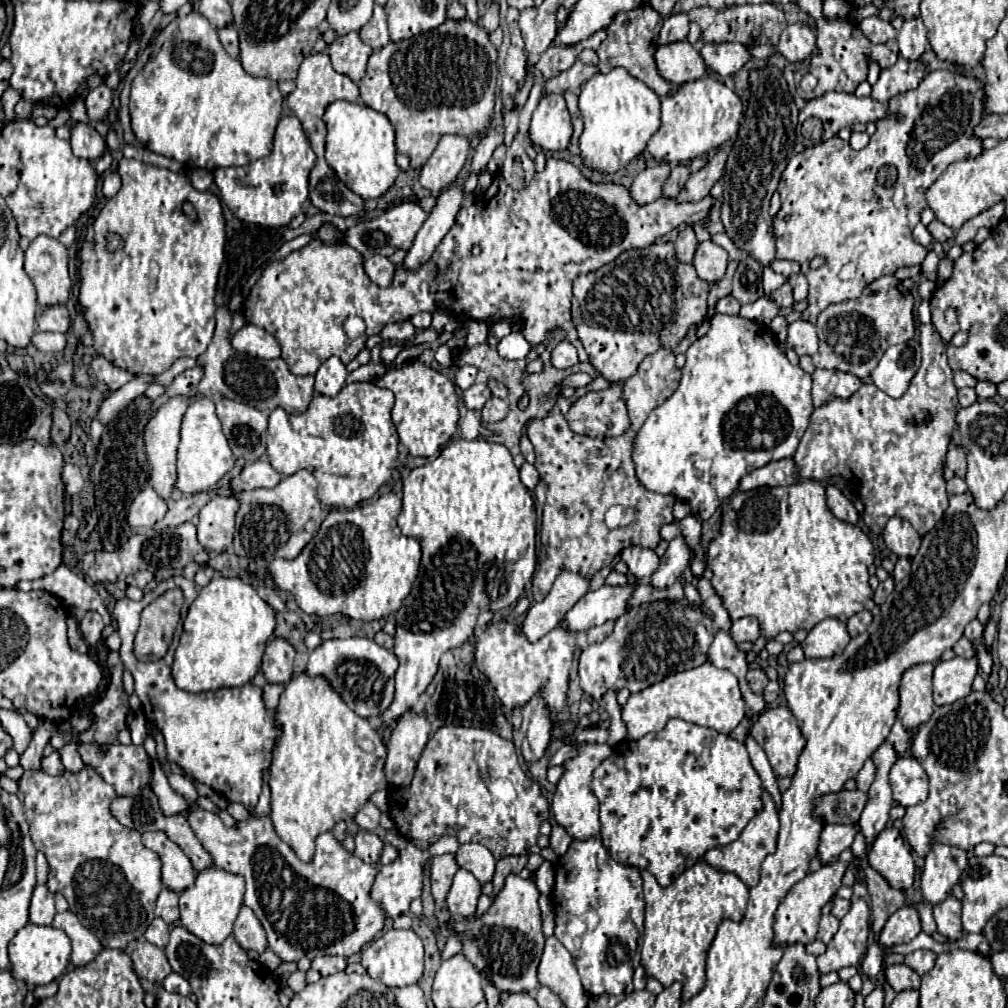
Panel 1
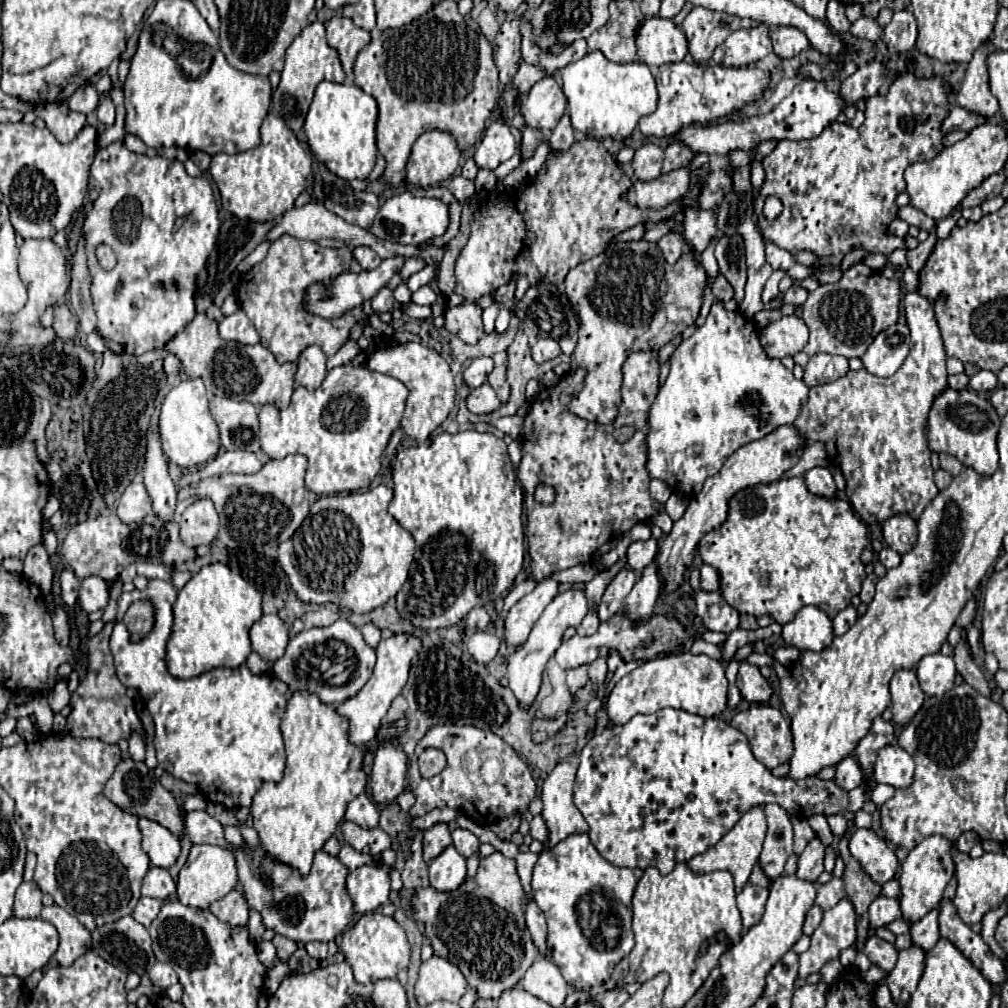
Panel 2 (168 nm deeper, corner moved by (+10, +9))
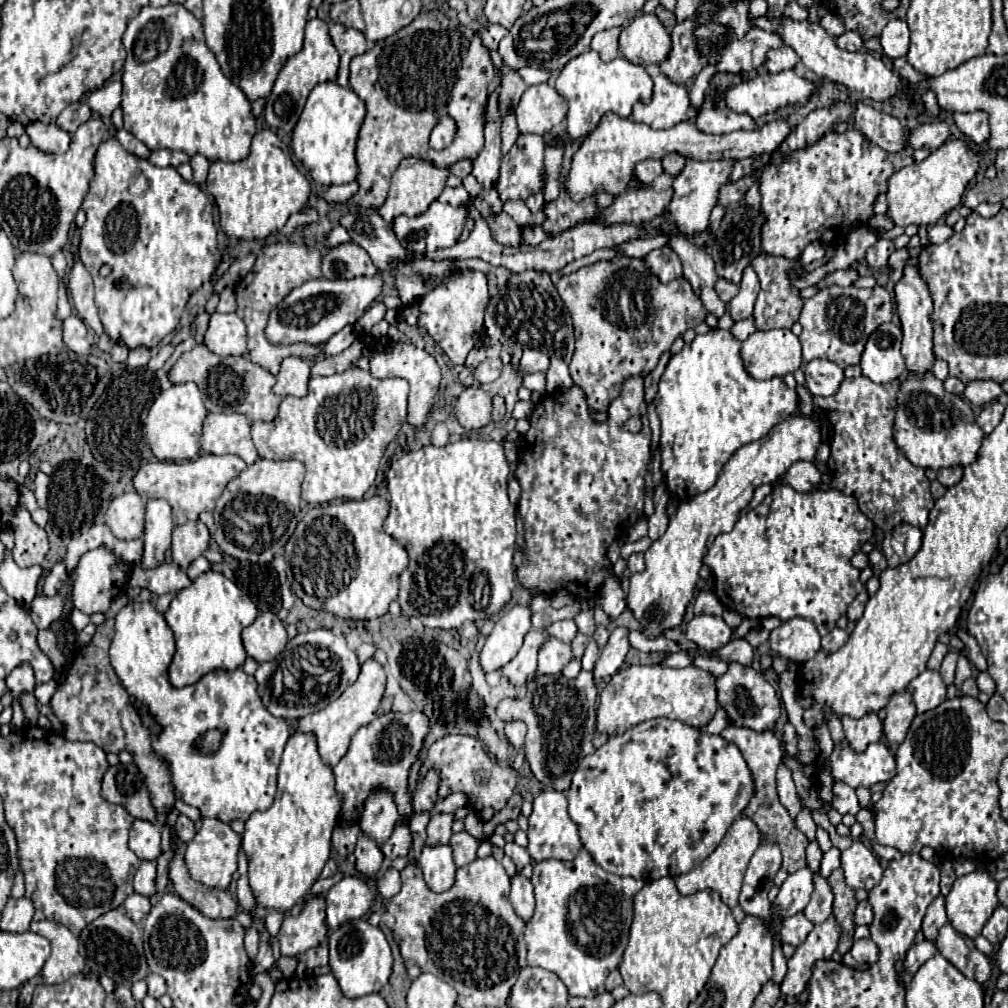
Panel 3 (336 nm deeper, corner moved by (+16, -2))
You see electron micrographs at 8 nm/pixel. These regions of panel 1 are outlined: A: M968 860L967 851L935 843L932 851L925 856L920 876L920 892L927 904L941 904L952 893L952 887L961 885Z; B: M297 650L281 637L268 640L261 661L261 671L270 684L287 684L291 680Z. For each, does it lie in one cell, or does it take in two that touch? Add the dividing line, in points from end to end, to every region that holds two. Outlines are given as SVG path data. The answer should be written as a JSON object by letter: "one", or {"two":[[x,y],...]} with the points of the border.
{"A":"one","B":"one"}

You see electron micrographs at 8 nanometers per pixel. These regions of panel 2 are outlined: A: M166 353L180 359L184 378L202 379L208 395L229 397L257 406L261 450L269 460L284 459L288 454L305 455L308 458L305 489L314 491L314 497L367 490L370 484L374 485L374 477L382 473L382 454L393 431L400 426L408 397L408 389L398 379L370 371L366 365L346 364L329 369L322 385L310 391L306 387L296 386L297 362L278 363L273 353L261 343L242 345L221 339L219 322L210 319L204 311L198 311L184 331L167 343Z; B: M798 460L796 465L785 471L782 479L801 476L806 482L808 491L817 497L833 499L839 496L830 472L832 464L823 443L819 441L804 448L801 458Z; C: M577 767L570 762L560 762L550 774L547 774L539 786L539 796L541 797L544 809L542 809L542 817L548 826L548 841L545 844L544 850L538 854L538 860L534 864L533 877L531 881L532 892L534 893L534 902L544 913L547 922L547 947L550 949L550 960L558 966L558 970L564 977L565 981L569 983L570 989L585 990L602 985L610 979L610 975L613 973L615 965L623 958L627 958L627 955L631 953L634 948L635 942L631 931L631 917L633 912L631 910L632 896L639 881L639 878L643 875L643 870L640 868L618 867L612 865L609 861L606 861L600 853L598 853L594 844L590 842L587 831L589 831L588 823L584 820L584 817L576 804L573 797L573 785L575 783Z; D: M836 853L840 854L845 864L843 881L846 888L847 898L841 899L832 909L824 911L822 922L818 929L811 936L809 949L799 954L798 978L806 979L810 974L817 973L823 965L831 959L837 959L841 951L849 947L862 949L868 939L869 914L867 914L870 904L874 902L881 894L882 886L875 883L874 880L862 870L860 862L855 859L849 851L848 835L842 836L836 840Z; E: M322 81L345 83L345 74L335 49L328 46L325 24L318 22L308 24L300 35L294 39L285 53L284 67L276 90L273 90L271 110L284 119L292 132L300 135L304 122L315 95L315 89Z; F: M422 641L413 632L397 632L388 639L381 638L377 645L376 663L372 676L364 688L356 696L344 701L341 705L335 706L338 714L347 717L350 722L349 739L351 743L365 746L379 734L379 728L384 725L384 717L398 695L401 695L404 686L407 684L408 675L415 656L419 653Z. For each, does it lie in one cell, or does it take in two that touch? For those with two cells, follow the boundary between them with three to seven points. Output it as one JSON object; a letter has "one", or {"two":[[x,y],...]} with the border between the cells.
{"A":{"two":[[296,386],[291,394],[289,404],[285,408],[280,409],[269,403],[258,407]]},"B":{"two":[[829,468],[814,466],[803,476]]},"C":{"two":[[586,832],[570,834],[559,842],[545,848]]},"D":{"two":[[847,897],[853,904],[856,915],[856,940],[854,945]]},"E":"one","F":"one"}

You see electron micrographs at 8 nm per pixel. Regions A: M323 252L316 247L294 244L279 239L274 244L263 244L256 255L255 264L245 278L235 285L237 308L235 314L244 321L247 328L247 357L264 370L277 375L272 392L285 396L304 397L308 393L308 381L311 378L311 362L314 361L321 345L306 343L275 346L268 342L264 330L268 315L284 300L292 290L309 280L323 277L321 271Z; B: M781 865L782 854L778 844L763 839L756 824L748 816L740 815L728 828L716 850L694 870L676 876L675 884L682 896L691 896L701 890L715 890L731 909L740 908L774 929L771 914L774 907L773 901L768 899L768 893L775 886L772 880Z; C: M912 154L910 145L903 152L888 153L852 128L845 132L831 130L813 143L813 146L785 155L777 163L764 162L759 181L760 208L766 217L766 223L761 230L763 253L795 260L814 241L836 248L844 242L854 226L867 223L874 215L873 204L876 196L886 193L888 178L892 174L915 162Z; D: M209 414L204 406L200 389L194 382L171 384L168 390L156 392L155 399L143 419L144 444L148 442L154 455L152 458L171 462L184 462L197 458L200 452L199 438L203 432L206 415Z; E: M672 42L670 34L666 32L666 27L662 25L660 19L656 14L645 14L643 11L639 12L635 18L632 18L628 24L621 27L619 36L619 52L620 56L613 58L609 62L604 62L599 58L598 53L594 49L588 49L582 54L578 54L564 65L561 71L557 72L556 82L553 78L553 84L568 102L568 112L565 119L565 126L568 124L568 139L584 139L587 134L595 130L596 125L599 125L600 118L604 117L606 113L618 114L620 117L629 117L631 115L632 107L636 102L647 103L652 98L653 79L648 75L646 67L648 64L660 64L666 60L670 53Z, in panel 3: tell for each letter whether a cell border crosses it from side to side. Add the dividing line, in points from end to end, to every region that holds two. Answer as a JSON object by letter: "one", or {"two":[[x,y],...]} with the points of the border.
{"A":{"two":[[310,362],[302,357],[289,355],[279,364],[277,374]]},"B":{"two":[[763,839],[747,863],[738,894],[738,907]]},"C":"one","D":"one","E":{"two":[[620,56],[625,56],[634,63],[645,67]]}}

